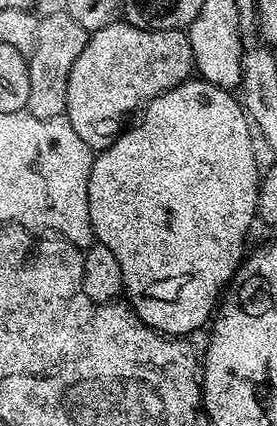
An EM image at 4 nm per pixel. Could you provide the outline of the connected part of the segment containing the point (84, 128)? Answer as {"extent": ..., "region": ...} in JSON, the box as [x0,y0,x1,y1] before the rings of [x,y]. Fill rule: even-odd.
{"extent":[65,19,192,151],"region":[[[120,19],[90,34],[85,51],[81,51],[69,75],[65,120],[92,151],[109,148],[124,128],[126,113],[134,114],[157,95],[192,76],[190,52],[186,32],[181,29],[138,29]]]}

